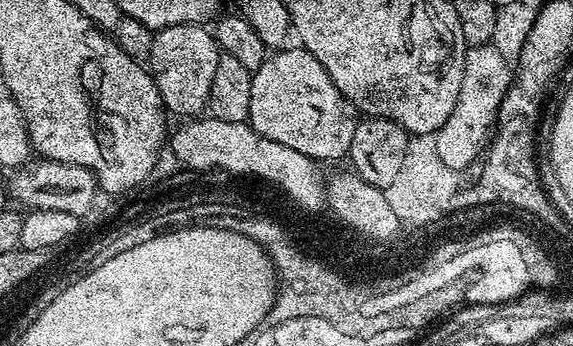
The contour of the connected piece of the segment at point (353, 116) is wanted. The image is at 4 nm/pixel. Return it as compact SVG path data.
M302 47L287 48L272 52L262 67L254 70L246 120L261 135L291 147L315 162L339 161L342 157L344 160L350 154L353 131L357 124L357 110L353 102L336 87L325 67L321 67L311 52Z

